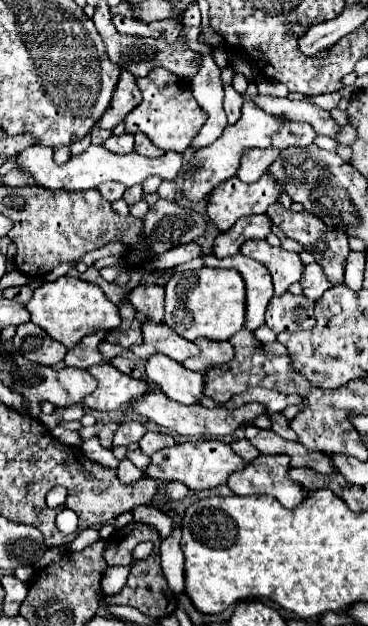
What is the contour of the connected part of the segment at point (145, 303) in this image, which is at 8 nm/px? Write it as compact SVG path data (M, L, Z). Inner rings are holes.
M137 285L129 291L129 303L155 323L163 323L163 285Z

